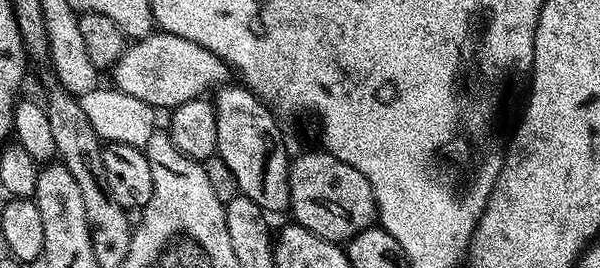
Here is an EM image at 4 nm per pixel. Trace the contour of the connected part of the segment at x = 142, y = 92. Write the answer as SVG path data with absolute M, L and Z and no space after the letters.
M155 32L131 41L114 62L112 73L113 89L128 92L128 96L136 96L136 100L144 100L144 104L163 112L175 110L193 98L209 95L227 85L232 78L232 68L220 60L216 52L208 52L208 48L184 40L184 36L165 32Z

